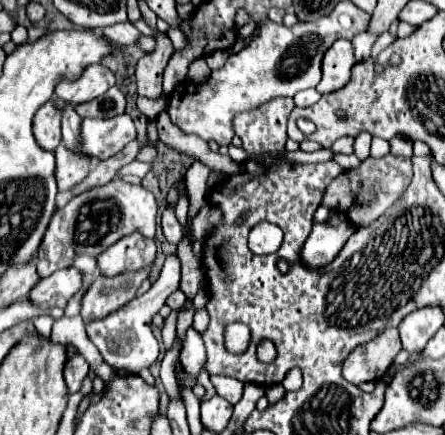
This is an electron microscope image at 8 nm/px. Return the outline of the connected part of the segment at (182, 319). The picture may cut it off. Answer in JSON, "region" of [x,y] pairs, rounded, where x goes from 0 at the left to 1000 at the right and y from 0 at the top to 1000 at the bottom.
{"region":[[[416,710],[398,724],[398,779],[407,793],[416,784],[416,766],[429,752],[429,743],[434,743],[434,710]]]}

